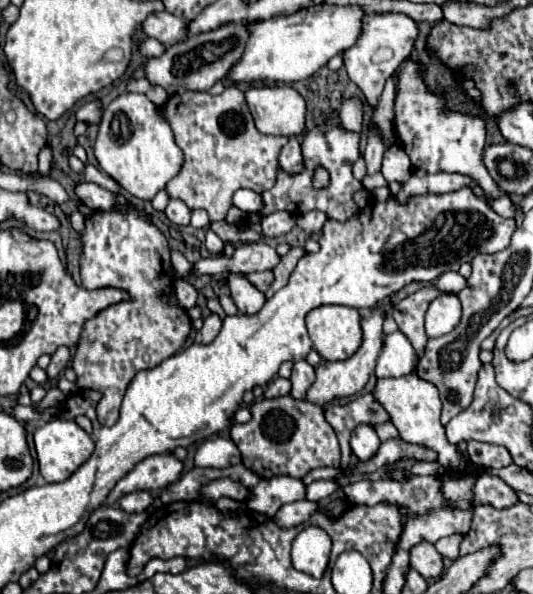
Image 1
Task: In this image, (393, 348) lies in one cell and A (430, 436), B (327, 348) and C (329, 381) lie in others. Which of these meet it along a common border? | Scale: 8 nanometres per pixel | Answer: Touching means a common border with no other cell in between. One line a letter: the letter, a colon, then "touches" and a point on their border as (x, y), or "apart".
A: touches (396, 377)
B: apart
C: touches (379, 354)

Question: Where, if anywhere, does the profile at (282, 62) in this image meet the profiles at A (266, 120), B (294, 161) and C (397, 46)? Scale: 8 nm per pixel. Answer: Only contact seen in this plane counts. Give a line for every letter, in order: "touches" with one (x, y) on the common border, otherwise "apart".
A: touches (271, 83)
B: apart
C: touches (356, 37)

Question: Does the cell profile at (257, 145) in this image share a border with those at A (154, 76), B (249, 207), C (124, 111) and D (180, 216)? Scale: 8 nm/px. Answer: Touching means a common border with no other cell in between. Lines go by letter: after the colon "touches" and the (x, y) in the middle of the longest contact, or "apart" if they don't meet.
A: touches (187, 91)
B: touches (246, 188)
C: touches (175, 143)
D: touches (183, 201)

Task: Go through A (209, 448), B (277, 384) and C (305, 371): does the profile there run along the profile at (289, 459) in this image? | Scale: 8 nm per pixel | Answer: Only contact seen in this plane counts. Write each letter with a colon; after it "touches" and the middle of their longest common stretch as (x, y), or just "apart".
A: touches (236, 446)
B: touches (275, 397)
C: touches (295, 398)

